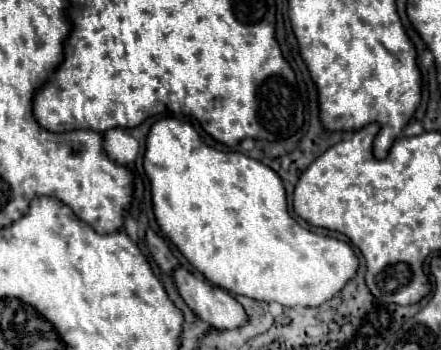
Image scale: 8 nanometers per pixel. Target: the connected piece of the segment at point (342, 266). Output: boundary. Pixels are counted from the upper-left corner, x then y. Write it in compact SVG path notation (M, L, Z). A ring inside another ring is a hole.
M164 117L164 119L158 119L150 131L148 131L148 137L146 137L146 151L144 151L144 173L148 175L148 181L150 181L150 193L152 193L152 209L154 209L154 217L162 229L162 233L178 247L178 251L190 261L192 267L196 267L210 283L230 291L230 293L236 293L236 295L246 295L246 297L252 297L252 299L258 299L258 301L276 301L284 307L318 307L322 305L324 301L332 299L344 285L348 279L352 279L352 275L356 273L358 269L358 259L352 251L352 247L340 239L334 239L334 237L328 237L328 235L318 235L318 233L312 233L304 227L300 227L290 215L288 215L288 209L286 209L286 193L284 193L284 185L280 181L280 177L264 163L244 155L244 153L238 153L238 151L220 151L220 149L214 149L214 147L208 147L198 131L190 125L190 123L182 123L178 119L172 119L172 117Z

